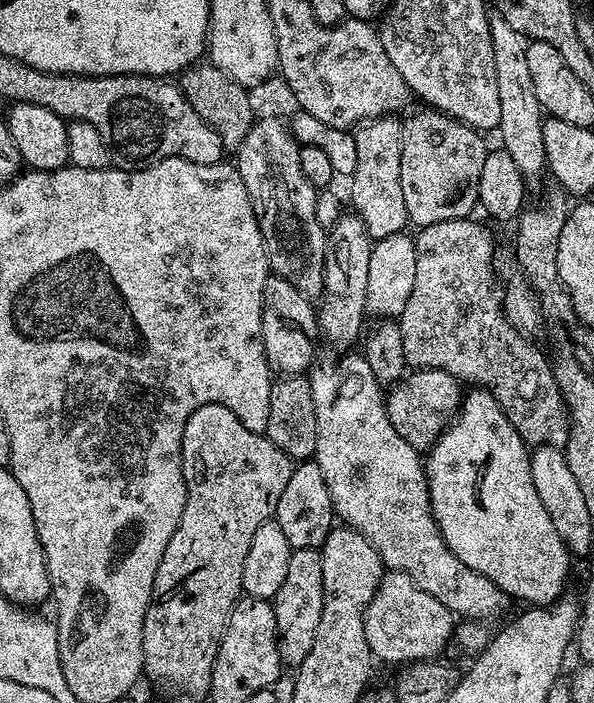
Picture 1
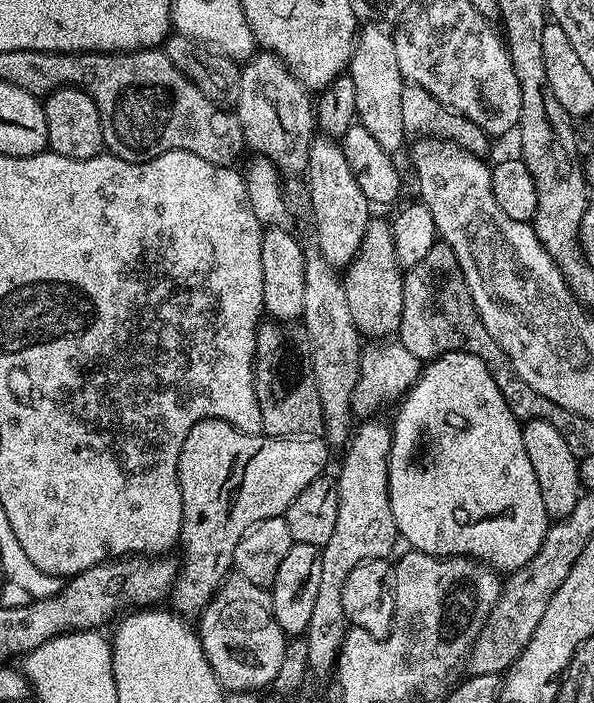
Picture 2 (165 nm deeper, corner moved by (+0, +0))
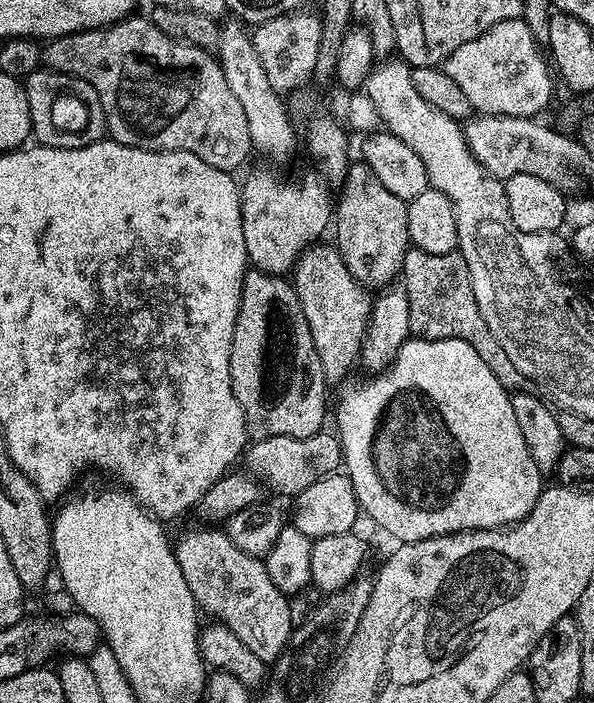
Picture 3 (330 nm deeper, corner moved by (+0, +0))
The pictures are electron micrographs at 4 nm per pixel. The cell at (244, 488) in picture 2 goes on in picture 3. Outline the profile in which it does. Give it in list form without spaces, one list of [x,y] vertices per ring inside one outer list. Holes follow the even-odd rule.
[[[322,430],[310,438],[266,438],[257,440],[247,449],[247,471],[259,478],[265,485],[268,484],[276,492],[288,498],[294,498],[306,486],[314,486],[318,478],[326,478],[331,472],[337,471],[342,464],[339,435],[331,431]]]

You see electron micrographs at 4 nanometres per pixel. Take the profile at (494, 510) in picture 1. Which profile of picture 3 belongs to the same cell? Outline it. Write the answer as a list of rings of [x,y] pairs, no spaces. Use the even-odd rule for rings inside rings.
[[[410,338],[398,350],[394,362],[383,372],[373,375],[369,384],[360,384],[357,388],[343,389],[344,397],[336,404],[336,428],[340,438],[342,464],[346,474],[354,486],[356,501],[360,503],[360,511],[369,516],[384,532],[389,532],[396,542],[409,544],[435,536],[445,536],[455,532],[473,532],[474,530],[490,530],[491,528],[507,528],[525,520],[534,510],[542,491],[542,474],[538,466],[534,466],[534,458],[530,458],[530,450],[526,450],[526,442],[522,438],[522,430],[518,426],[518,418],[514,418],[514,406],[510,392],[504,389],[496,372],[480,357],[480,352],[465,338],[454,340],[421,340]]]

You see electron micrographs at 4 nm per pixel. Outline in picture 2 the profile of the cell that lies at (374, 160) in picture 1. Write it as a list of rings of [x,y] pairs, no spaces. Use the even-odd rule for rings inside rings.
[[[368,24],[356,33],[356,48],[352,51],[352,60],[346,69],[347,75],[354,78],[354,100],[358,122],[370,130],[370,134],[390,153],[399,153],[404,144],[406,129],[402,122],[402,90],[405,86],[404,75],[398,70],[398,50],[391,31],[387,32],[380,24]]]

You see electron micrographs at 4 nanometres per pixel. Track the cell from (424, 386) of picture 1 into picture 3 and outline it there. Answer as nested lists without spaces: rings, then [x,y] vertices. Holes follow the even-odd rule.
[[[317,242],[300,256],[291,273],[290,280],[296,289],[302,314],[310,326],[318,358],[322,362],[325,381],[329,385],[345,383],[344,375],[352,368],[352,363],[360,360],[360,349],[364,346],[364,329],[368,327],[368,314],[373,297],[346,270],[346,262],[331,243]]]

